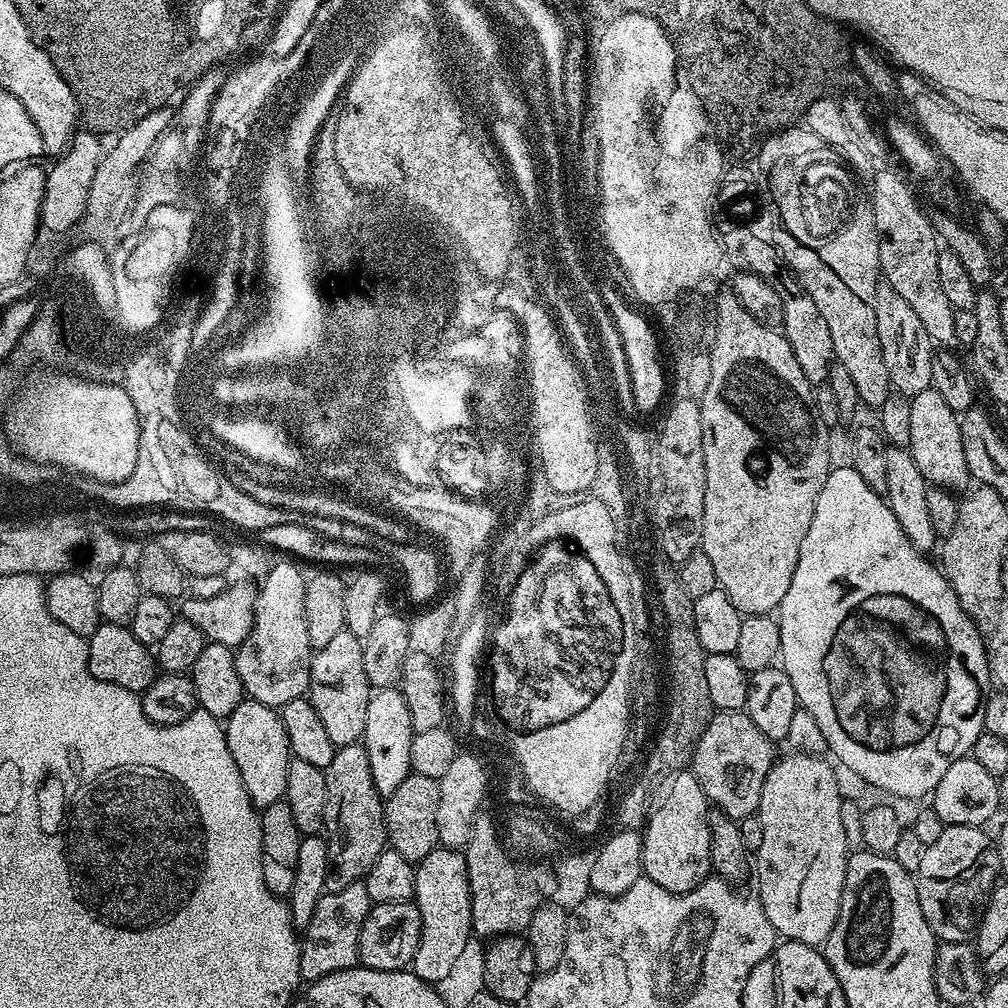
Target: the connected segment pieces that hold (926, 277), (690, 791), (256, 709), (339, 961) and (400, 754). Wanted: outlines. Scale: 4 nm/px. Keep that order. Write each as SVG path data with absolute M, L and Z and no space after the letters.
M890 170L880 172L874 178L872 212L875 215L873 227L880 232L879 262L883 281L913 307L935 345L953 347L956 344L956 310L943 293L938 278L940 240L931 217L924 214L907 184Z
M691 770L676 773L667 788L664 801L651 809L642 828L642 872L647 879L671 892L693 892L712 872L708 829L710 805Z
M245 698L226 717L224 737L230 746L230 754L234 754L238 774L242 774L242 786L246 786L246 794L250 794L252 807L263 810L274 802L285 799L286 770L290 753L279 711L257 700Z
M362 882L346 885L337 892L325 892L318 906L314 906L314 918L303 929L300 945L300 978L311 982L338 970L355 968L360 964L360 935L362 922L372 909L372 899L366 894Z
M399 687L375 689L370 698L370 707L366 710L366 730L362 743L366 754L370 754L370 774L374 776L374 786L381 797L394 794L394 790L398 790L398 786L402 786L404 779L412 772L410 742L413 735L410 710Z

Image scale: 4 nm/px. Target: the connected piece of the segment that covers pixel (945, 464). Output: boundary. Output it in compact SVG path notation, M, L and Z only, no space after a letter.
M934 388L922 390L911 397L910 442L907 450L922 470L922 478L933 488L967 489L970 484L966 454L962 454L962 434L957 413L952 412L945 399Z

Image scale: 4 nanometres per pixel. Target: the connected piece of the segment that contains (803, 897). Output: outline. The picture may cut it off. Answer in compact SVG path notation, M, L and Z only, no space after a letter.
M793 751L792 756L781 755L773 764L770 774L766 774L766 782L762 786L762 798L760 799L760 806L758 815L762 822L762 846L758 846L754 850L754 876L756 872L756 888L758 899L761 906L764 908L766 918L770 918L770 922L776 928L777 933L785 941L796 940L799 943L804 943L813 946L823 945L824 941L828 939L830 930L834 930L834 922L840 913L842 906L842 890L846 882L846 866L848 865L848 857L850 849L847 844L846 830L842 828L841 809L842 809L842 793L840 793L840 784L836 781L836 772L830 765L824 761L823 755L811 756L805 752Z

